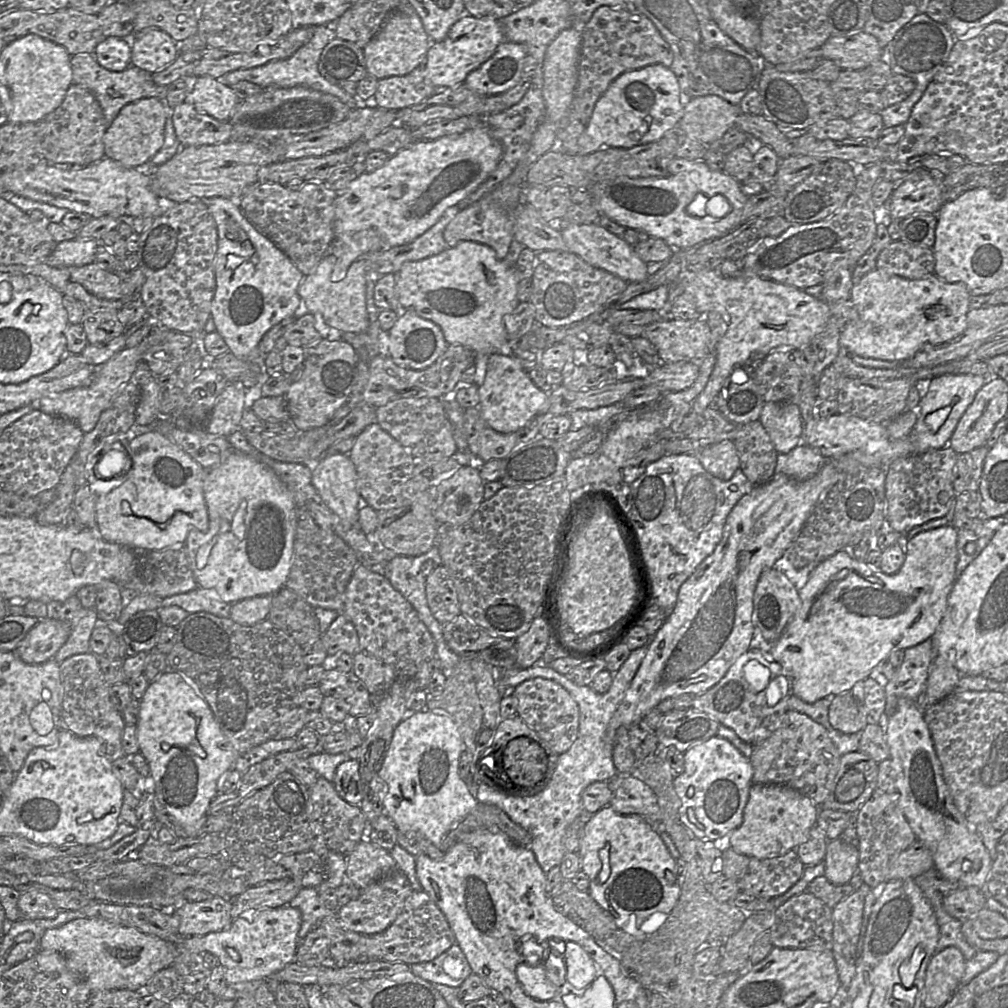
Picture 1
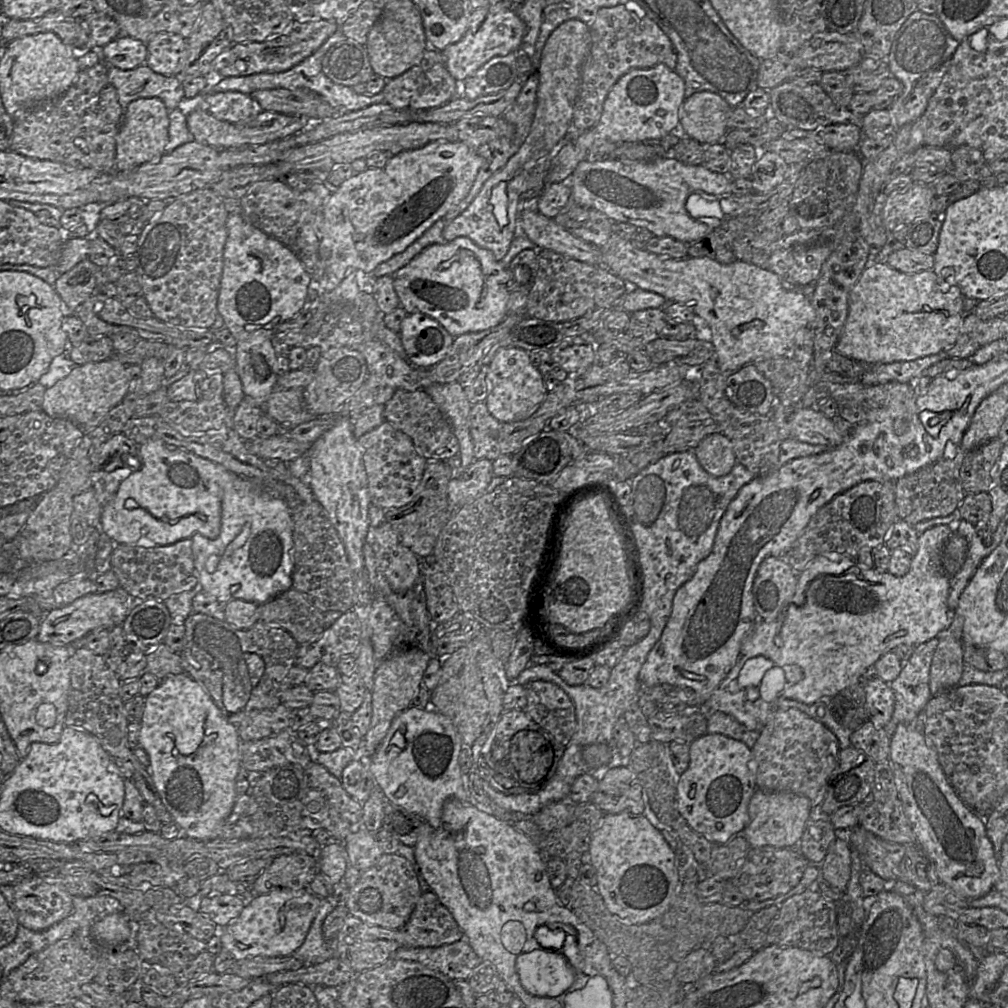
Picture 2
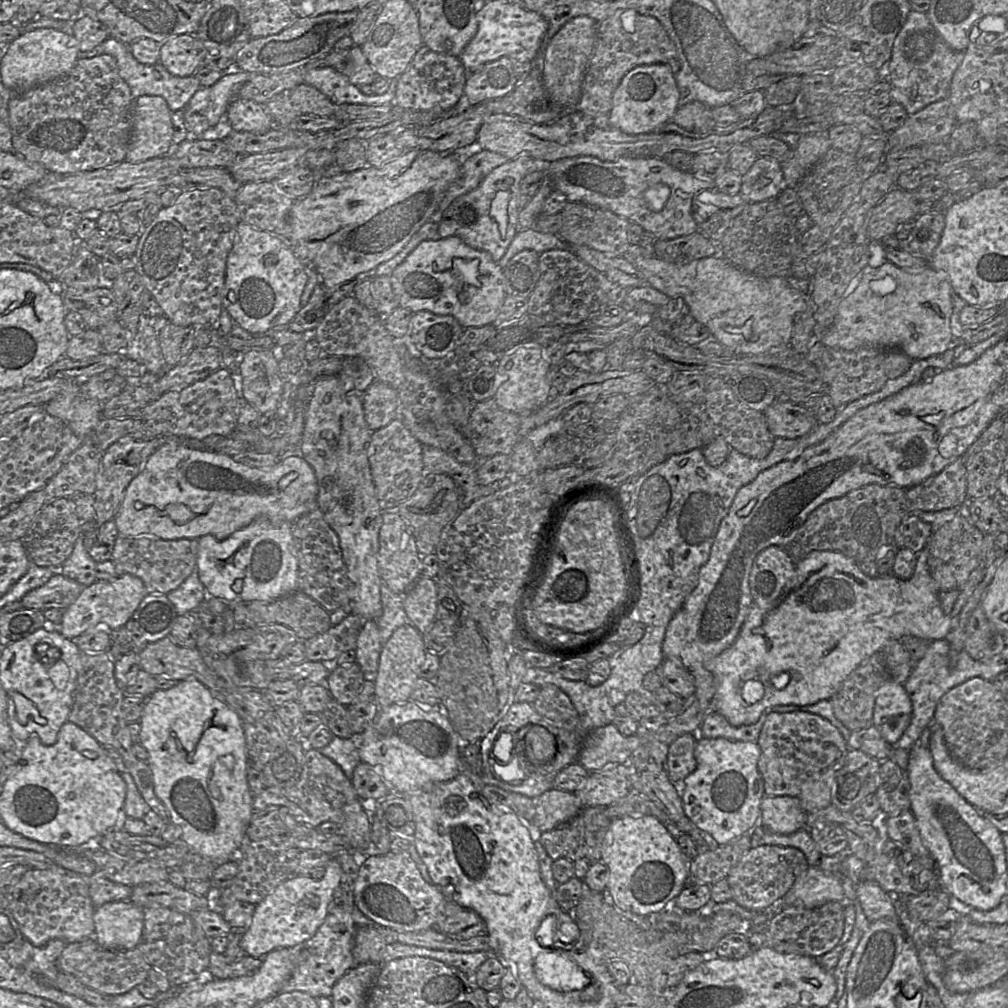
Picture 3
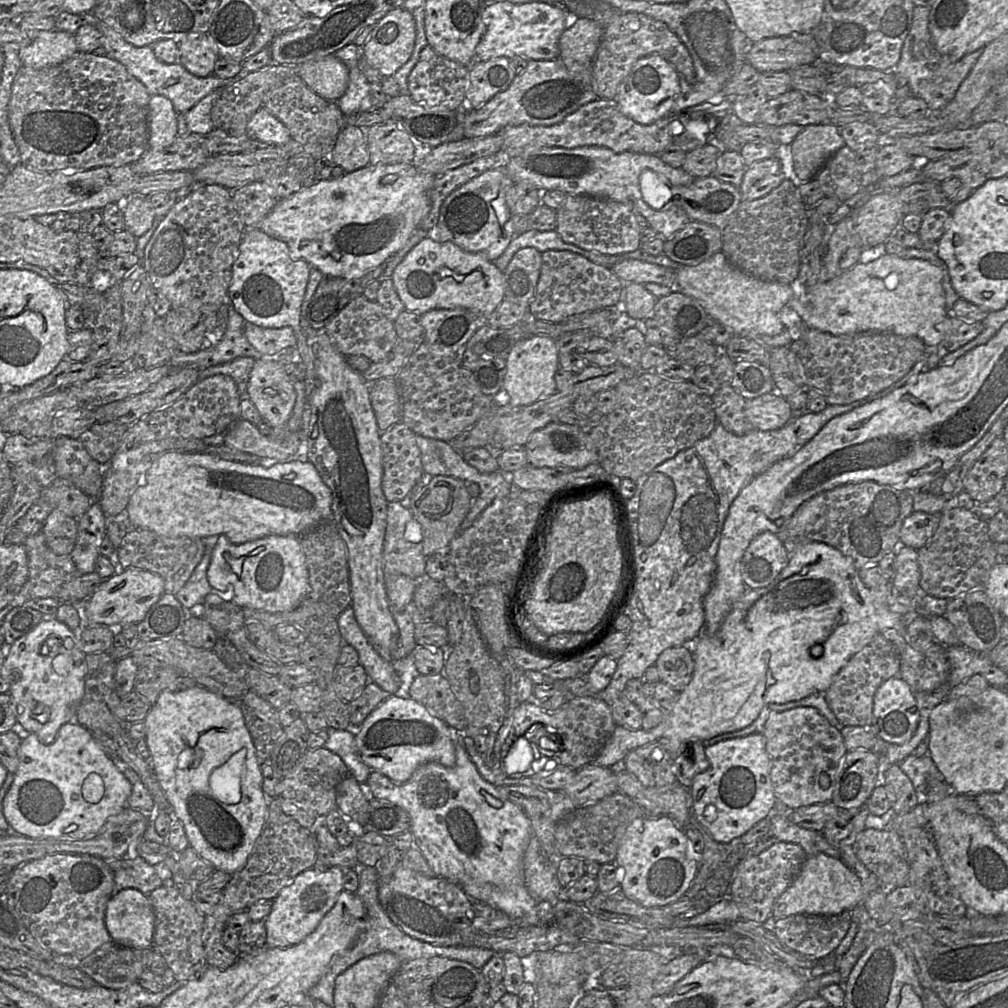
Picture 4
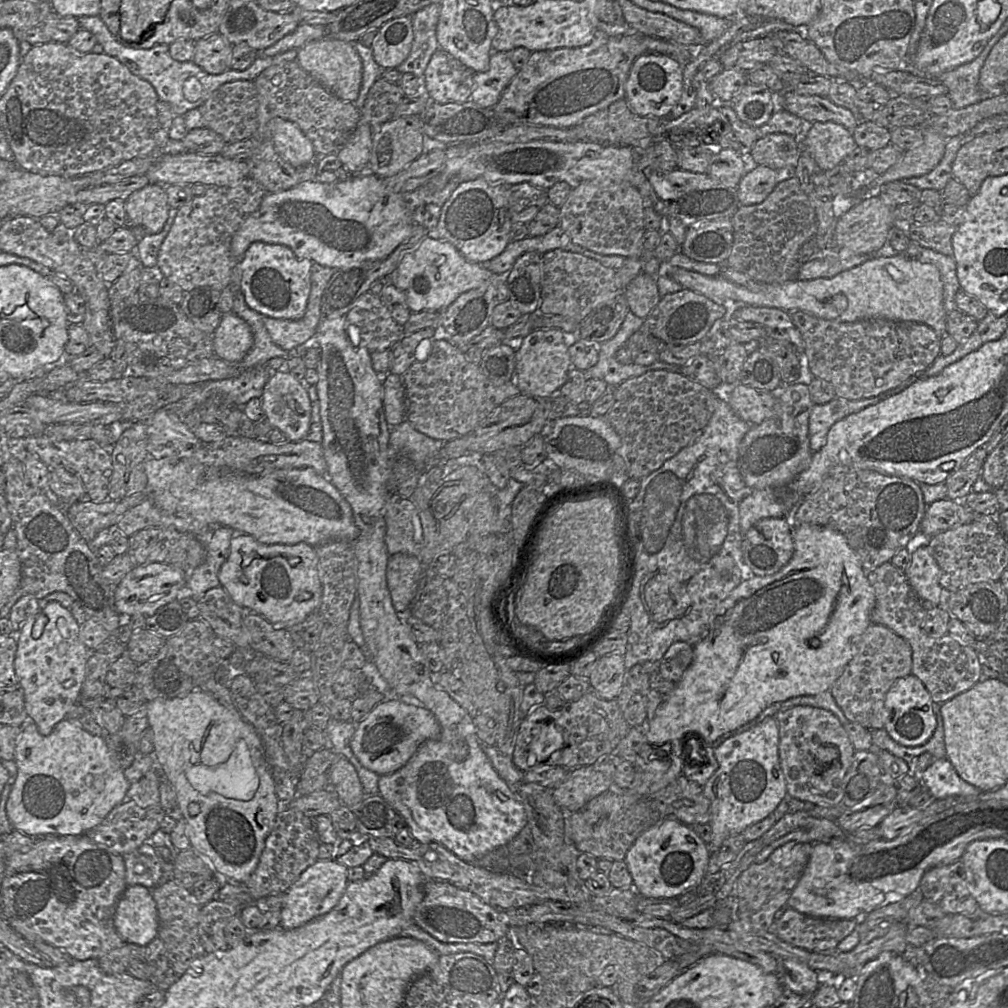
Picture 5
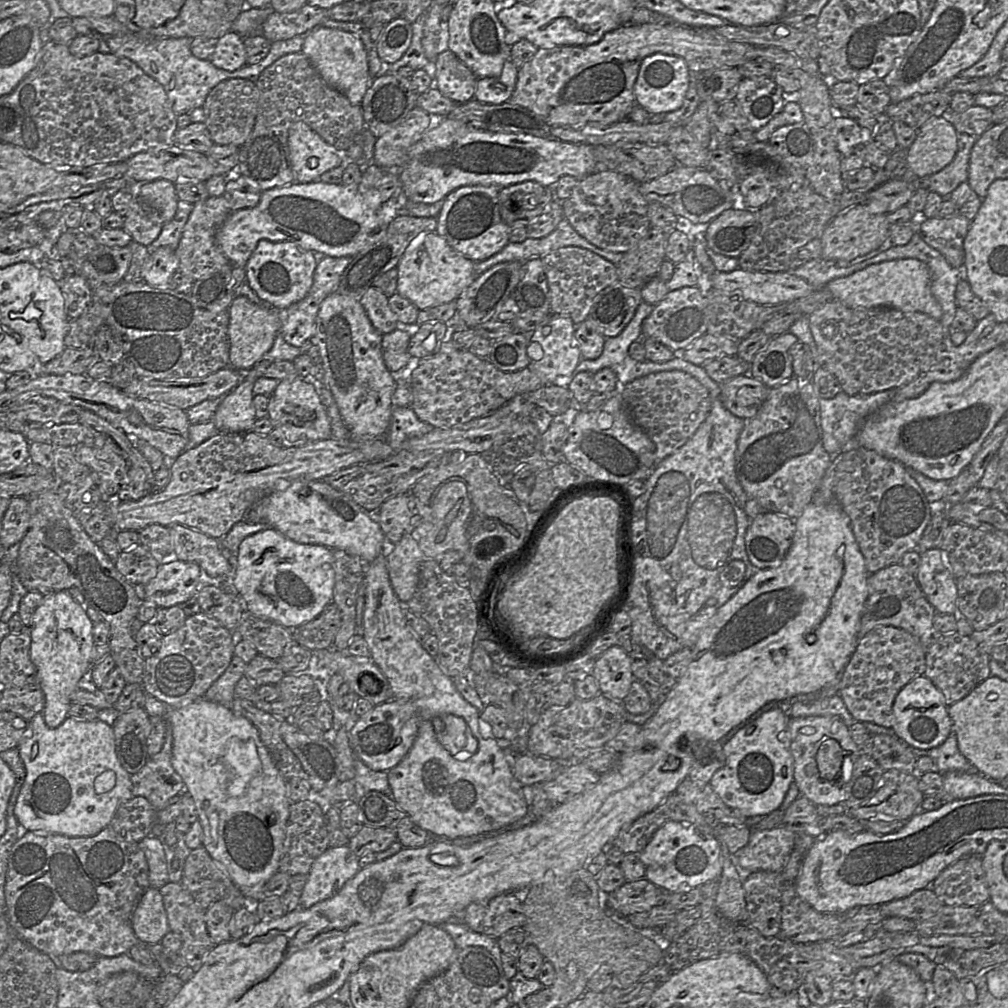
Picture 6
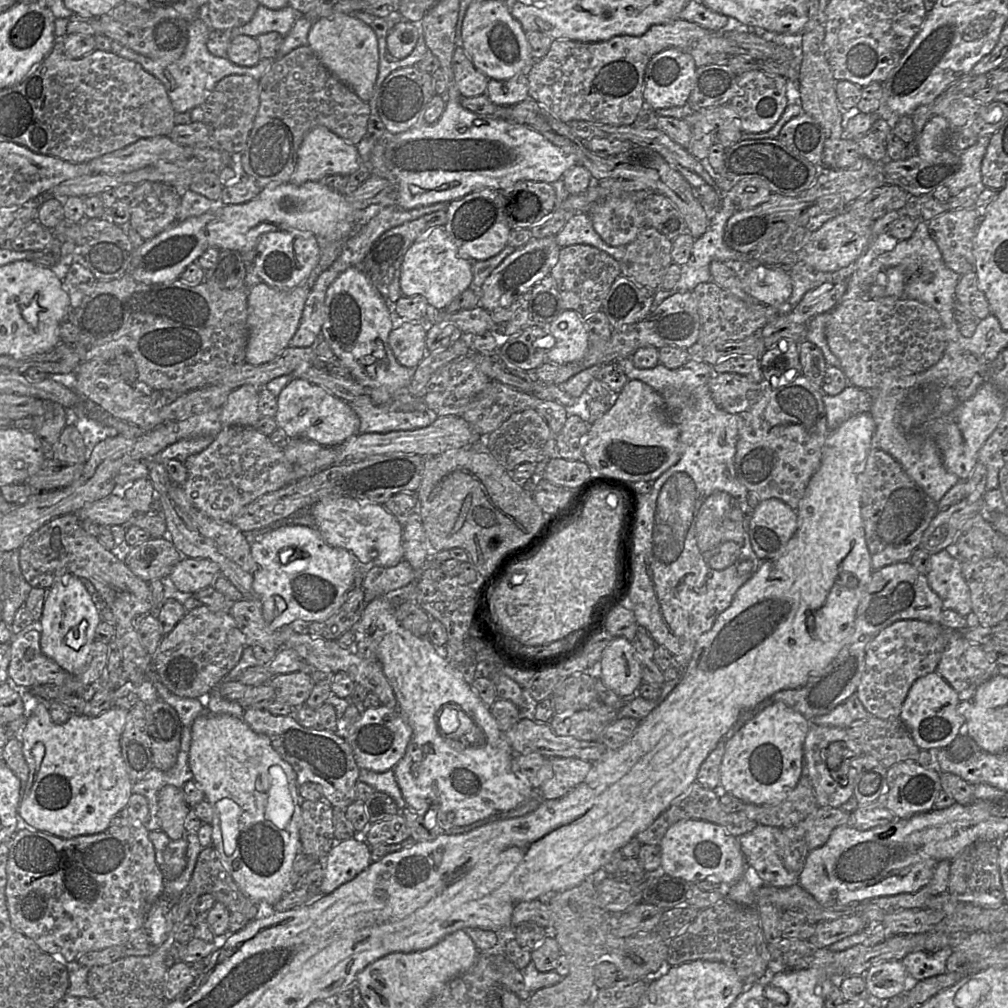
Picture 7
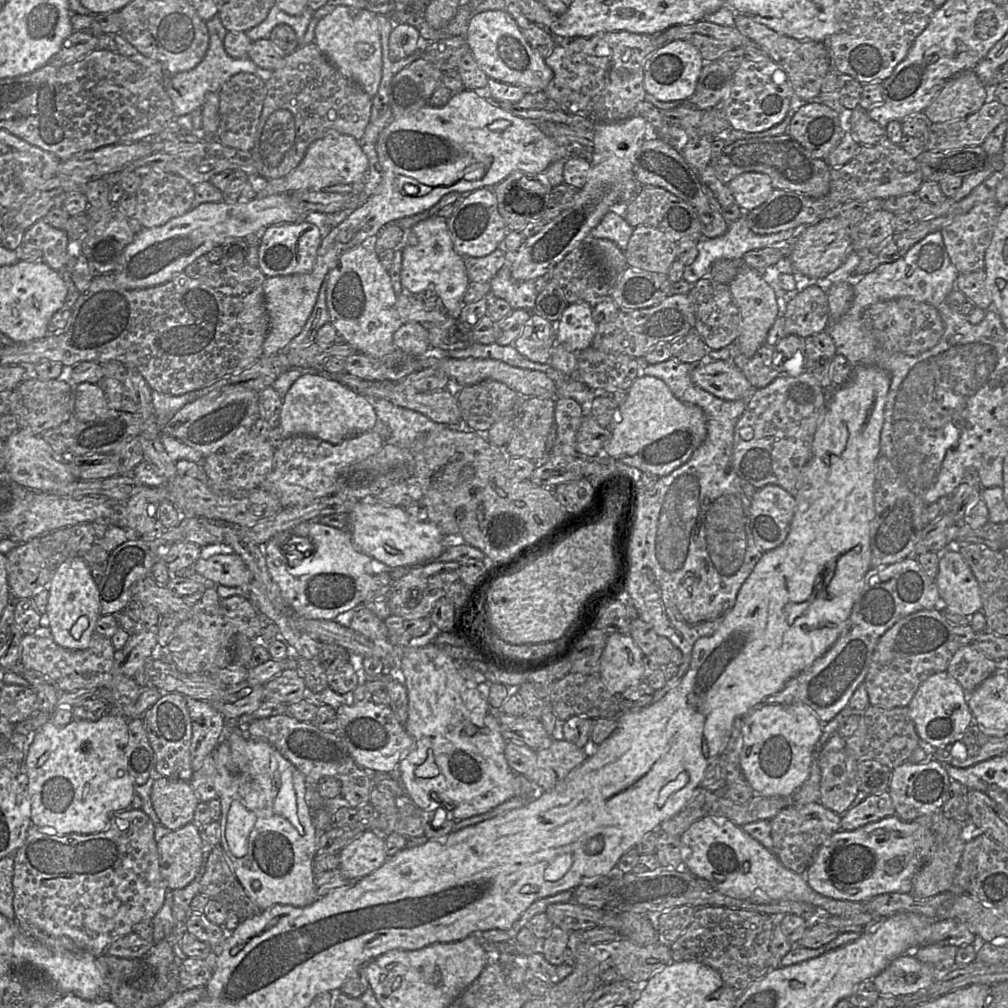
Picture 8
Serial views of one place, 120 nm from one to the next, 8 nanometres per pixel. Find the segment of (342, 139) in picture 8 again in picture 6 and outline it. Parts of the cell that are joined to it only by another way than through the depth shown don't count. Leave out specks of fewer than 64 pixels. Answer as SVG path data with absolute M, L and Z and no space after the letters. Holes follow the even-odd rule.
M295 122L290 126L288 146L293 174L300 183L316 181L344 160L345 151L328 144L304 122Z

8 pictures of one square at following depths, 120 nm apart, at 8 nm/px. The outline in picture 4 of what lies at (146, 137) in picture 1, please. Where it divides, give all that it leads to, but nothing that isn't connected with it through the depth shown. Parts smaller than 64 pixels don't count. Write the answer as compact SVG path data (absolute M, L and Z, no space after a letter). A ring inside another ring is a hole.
M162 95L150 97L148 104L149 150L160 151L174 143L177 138L177 114L168 98Z

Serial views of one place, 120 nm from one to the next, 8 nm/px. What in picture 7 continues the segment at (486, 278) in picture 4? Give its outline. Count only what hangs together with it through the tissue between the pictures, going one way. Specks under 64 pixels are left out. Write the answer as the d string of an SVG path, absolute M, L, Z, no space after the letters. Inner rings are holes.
M438 226L414 242L402 259L400 287L402 295L411 297L424 296L429 305L444 310L448 304L472 287L472 261L461 256L444 226Z

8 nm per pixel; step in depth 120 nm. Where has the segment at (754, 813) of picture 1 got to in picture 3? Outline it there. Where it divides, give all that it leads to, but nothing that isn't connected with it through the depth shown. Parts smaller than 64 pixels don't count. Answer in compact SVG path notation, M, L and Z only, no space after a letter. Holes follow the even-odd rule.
M766 796L760 803L759 825L770 832L789 835L806 828L807 813L797 798L789 796Z

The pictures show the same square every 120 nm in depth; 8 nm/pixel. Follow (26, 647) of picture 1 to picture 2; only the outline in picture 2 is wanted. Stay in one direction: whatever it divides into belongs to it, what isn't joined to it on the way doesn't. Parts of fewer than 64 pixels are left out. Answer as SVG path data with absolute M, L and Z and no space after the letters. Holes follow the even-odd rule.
M122 587L104 593L96 592L84 595L67 606L49 611L41 619L36 639L55 646L70 646L75 640L85 637L93 630L111 629L122 625L135 607L135 600L139 599L134 599Z

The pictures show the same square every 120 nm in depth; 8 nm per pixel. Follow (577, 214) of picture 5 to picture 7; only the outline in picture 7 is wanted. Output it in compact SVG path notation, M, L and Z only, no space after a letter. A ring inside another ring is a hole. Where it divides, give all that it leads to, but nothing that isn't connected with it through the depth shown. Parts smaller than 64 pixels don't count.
M610 198L587 214L594 230L610 246L626 246L645 228L638 202L630 198Z

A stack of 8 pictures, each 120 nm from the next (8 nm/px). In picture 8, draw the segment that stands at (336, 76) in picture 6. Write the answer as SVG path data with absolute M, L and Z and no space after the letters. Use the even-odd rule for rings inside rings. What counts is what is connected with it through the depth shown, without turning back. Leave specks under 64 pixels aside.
M337 6L317 24L314 42L348 79L374 97L382 79L382 47L377 14L364 8Z

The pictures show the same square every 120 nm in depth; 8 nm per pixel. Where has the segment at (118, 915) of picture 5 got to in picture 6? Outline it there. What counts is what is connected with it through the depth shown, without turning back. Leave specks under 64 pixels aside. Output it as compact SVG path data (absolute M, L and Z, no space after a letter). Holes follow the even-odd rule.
M149 887L142 895L131 918L132 928L140 942L154 945L161 942L162 938L170 932L167 914L163 904L162 895L157 888Z

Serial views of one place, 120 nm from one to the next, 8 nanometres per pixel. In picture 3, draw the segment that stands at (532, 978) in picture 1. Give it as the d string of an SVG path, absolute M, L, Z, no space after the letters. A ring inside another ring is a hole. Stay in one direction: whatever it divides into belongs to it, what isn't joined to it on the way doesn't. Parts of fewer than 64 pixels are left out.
M562 949L540 952L534 959L534 973L544 986L559 992L583 990L591 978Z

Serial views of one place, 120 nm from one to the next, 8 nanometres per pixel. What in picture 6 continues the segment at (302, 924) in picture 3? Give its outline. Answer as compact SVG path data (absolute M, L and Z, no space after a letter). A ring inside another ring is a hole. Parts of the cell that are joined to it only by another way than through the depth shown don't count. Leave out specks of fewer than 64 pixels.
M348 845L329 847L311 865L299 908L308 909L331 898L359 871L359 858Z

